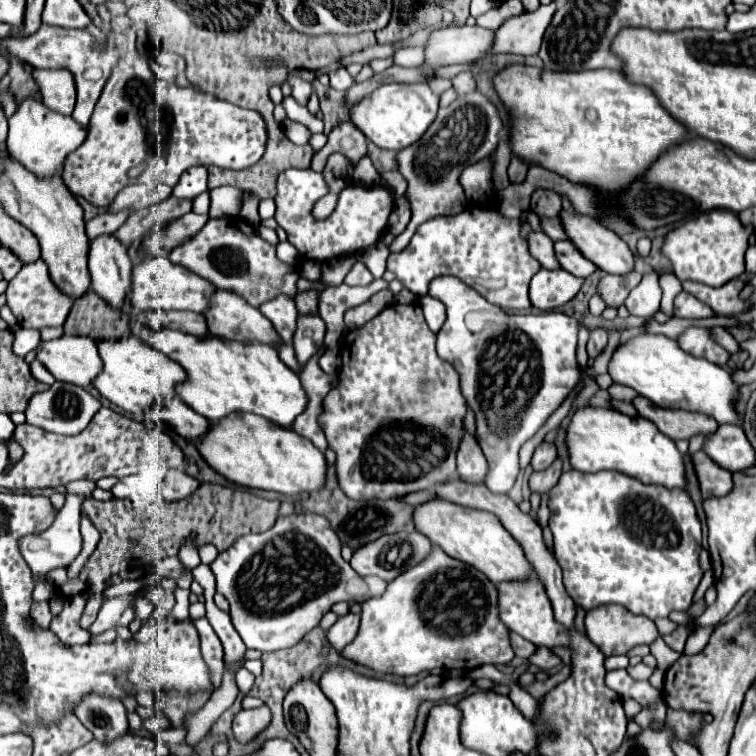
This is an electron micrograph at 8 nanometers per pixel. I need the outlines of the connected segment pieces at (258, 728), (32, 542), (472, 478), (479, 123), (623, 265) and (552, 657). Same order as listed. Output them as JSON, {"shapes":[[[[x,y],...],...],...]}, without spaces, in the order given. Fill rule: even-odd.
{"shapes":[[[[263,704],[253,710],[241,710],[233,720],[233,738],[239,744],[255,740],[271,724],[271,710]]],[[[67,494],[67,502],[65,506],[59,510],[55,522],[41,534],[31,534],[31,536],[23,536],[23,540],[19,540],[19,548],[21,554],[25,558],[25,562],[29,564],[31,572],[39,578],[45,580],[47,574],[55,568],[65,568],[69,566],[77,554],[81,552],[81,534],[79,534],[79,516],[81,516],[81,502],[83,498]]],[[[465,434],[463,444],[459,446],[459,452],[457,452],[457,474],[467,484],[485,484],[487,470],[489,470],[487,460],[475,436]]],[[[475,90],[465,96],[459,96],[447,108],[441,108],[437,114],[437,120],[423,134],[423,138],[419,142],[411,144],[411,148],[405,148],[403,152],[397,154],[399,172],[405,178],[397,170],[391,170],[391,172],[385,172],[381,176],[381,180],[387,188],[391,188],[391,192],[395,196],[405,194],[405,190],[407,190],[413,216],[411,216],[411,222],[407,224],[405,232],[399,234],[393,240],[393,244],[389,246],[391,252],[403,250],[409,244],[409,240],[415,234],[419,224],[423,224],[435,216],[459,214],[465,210],[465,194],[459,184],[459,174],[465,166],[475,164],[475,162],[483,160],[485,156],[491,156],[491,152],[495,152],[501,128],[503,128],[503,122],[499,118],[495,104],[485,94]]],[[[561,212],[563,226],[579,252],[607,274],[625,276],[635,270],[635,256],[629,246],[593,216]]],[[[539,648],[539,650],[529,658],[529,662],[531,662],[533,666],[541,668],[541,670],[551,670],[551,668],[555,668],[555,666],[561,664],[561,658],[559,658],[557,654],[553,654],[551,648]]]]}

